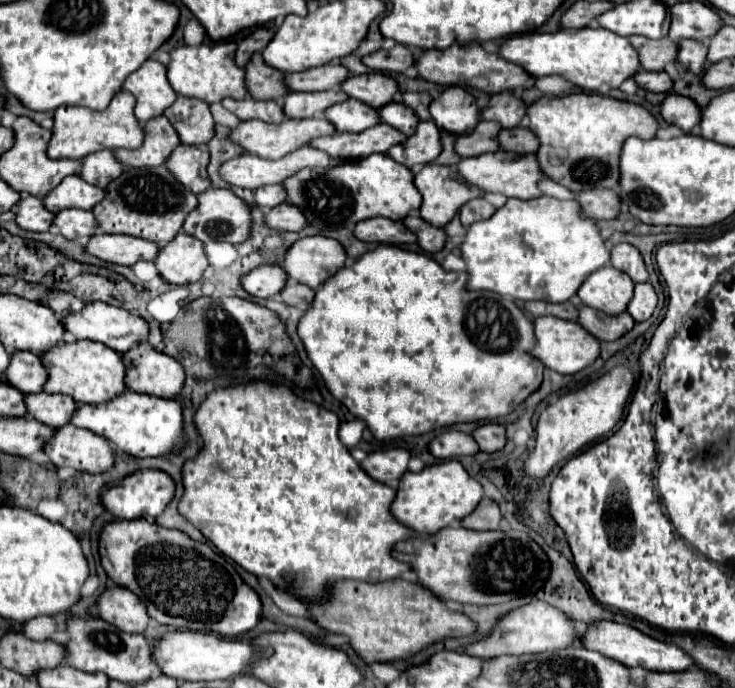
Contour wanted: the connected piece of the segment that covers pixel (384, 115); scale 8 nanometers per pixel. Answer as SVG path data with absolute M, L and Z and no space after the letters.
M390 102L390 104L382 106L382 108L378 110L378 114L380 114L380 120L382 120L384 124L394 126L394 128L400 130L404 136L414 134L414 128L416 128L416 124L418 124L418 116L416 116L408 106L404 106L404 104L400 104L400 102Z

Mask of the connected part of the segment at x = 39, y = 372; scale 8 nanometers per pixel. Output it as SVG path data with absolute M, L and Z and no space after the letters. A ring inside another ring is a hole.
M14 352L6 370L6 378L24 394L38 394L46 384L46 368L36 354Z

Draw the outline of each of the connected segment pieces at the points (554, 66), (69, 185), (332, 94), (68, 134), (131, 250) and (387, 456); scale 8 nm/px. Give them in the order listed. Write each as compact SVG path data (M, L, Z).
M580 28L580 30L558 30L554 34L526 32L504 40L498 50L504 60L522 66L532 78L540 76L562 76L564 80L580 86L582 90L600 90L602 86L618 88L638 68L638 54L630 46L628 38L618 36L604 28Z
M66 176L46 198L42 198L46 210L58 214L64 208L82 208L92 210L96 202L104 198L104 190L84 182L78 176Z
M326 90L326 92L288 92L284 96L284 114L288 118L310 118L320 116L332 104L346 100L344 92Z
M120 90L106 110L96 112L90 108L78 106L60 106L54 112L54 126L52 138L48 142L48 156L50 158L72 158L80 160L98 150L114 150L114 148L138 148L144 140L144 132L134 116L134 96L126 90Z
M94 234L88 244L86 252L114 264L132 266L138 260L154 260L160 246L142 238L130 238L122 234Z
M392 448L384 452L372 452L362 462L362 468L368 476L374 480L386 484L386 482L398 482L402 474L408 470L410 452L404 448Z

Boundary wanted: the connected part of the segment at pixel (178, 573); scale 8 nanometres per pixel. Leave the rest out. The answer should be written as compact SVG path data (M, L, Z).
M148 520L106 524L100 532L100 560L110 580L132 590L146 604L150 618L160 624L234 638L260 622L260 598L242 580L234 564L180 530L168 530Z

